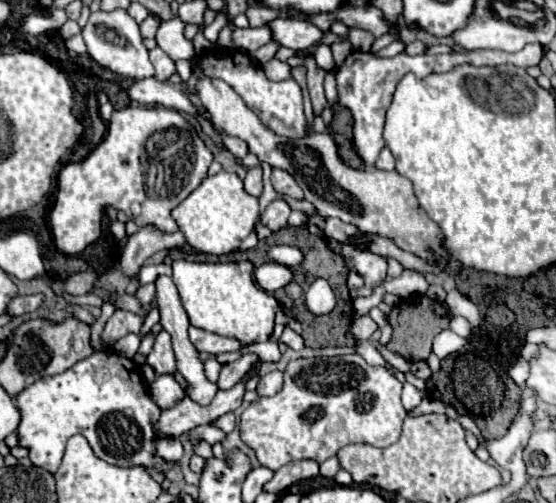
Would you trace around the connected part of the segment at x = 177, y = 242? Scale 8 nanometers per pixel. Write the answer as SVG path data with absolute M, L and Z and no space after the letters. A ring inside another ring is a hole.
M144 227L126 241L126 247L120 257L122 273L126 277L138 279L138 271L148 257L152 257L160 249L182 249L184 245L186 239L180 231L172 235L162 235L160 231L154 231L154 227Z

